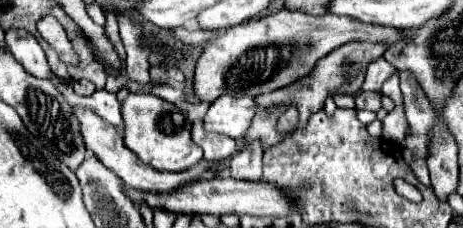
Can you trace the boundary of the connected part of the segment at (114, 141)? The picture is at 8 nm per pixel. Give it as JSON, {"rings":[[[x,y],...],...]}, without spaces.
{"rings":[[[73,108],[75,116],[81,122],[81,134],[85,140],[87,150],[91,150],[107,168],[111,168],[127,186],[131,188],[139,188],[141,192],[173,192],[175,188],[183,188],[183,184],[191,184],[191,180],[199,180],[203,176],[209,178],[217,178],[217,176],[225,176],[227,174],[227,160],[201,160],[199,164],[191,166],[187,172],[155,172],[149,164],[143,164],[125,144],[123,144],[123,134],[111,126],[109,122],[105,122],[103,118],[99,118],[93,110],[89,108]]]}

